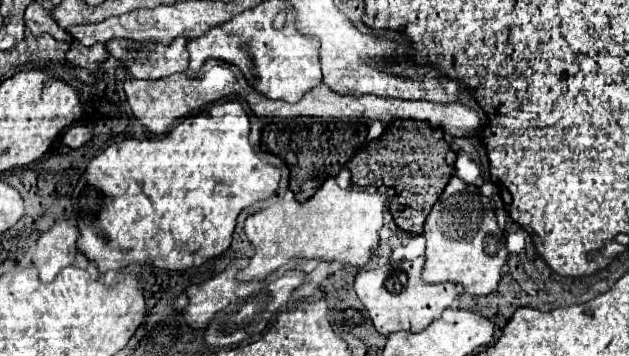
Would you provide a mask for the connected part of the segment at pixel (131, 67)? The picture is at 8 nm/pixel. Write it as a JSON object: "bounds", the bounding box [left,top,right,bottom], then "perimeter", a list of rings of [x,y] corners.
{"bounds":[106,38,188,80],"perimeter":[[[174,38],[170,44],[160,42],[134,42],[134,40],[110,40],[106,50],[124,64],[132,78],[158,80],[184,72],[188,66],[188,38]]]}

